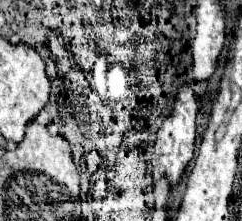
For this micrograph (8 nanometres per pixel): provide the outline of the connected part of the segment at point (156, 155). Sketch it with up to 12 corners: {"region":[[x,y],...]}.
{"region":[[179,87],[153,143],[153,179],[171,187],[193,159],[197,95]]}

